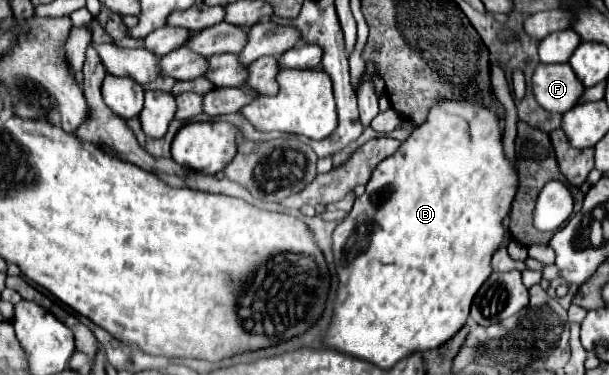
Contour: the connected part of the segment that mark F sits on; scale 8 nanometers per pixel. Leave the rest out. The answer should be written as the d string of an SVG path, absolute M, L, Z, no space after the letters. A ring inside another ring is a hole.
M539 63L533 73L533 95L535 101L551 113L569 111L581 97L583 85L571 71L569 63L543 65Z

